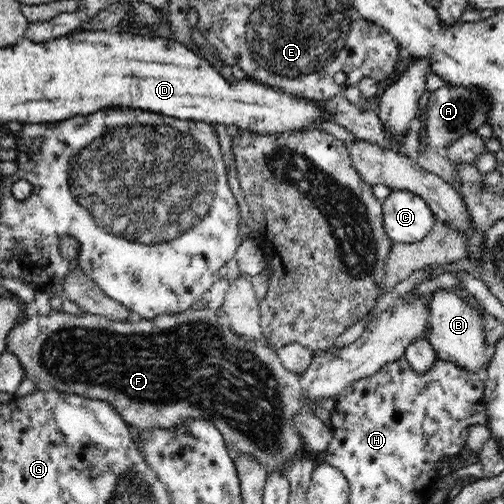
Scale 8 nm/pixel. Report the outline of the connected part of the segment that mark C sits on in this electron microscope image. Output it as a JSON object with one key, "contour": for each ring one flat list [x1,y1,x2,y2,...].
{"contour":[[391,190,382,206,385,231,393,243,419,242,433,229,433,211,413,191]]}

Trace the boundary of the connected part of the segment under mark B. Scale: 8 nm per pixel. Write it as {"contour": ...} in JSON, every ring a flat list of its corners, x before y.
{"contour":[[438,289,430,294,433,322,426,340,433,346,438,359,450,359,466,369,478,373,489,364,491,355,482,329,482,312,473,301,457,289]]}

